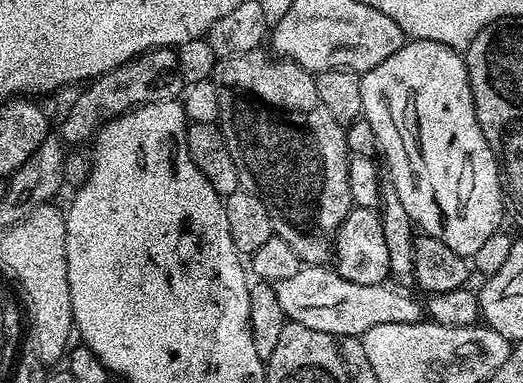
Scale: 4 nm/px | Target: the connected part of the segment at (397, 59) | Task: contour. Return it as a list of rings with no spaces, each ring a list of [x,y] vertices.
[[[406,41],[387,61],[379,61],[375,69],[361,75],[361,96],[363,118],[371,121],[377,146],[383,155],[385,151],[388,178],[399,193],[399,201],[403,201],[407,219],[418,223],[424,234],[439,237],[454,256],[472,257],[487,237],[502,230],[501,214],[506,214],[507,204],[497,157],[483,137],[483,129],[479,129],[462,52],[439,41]]]

